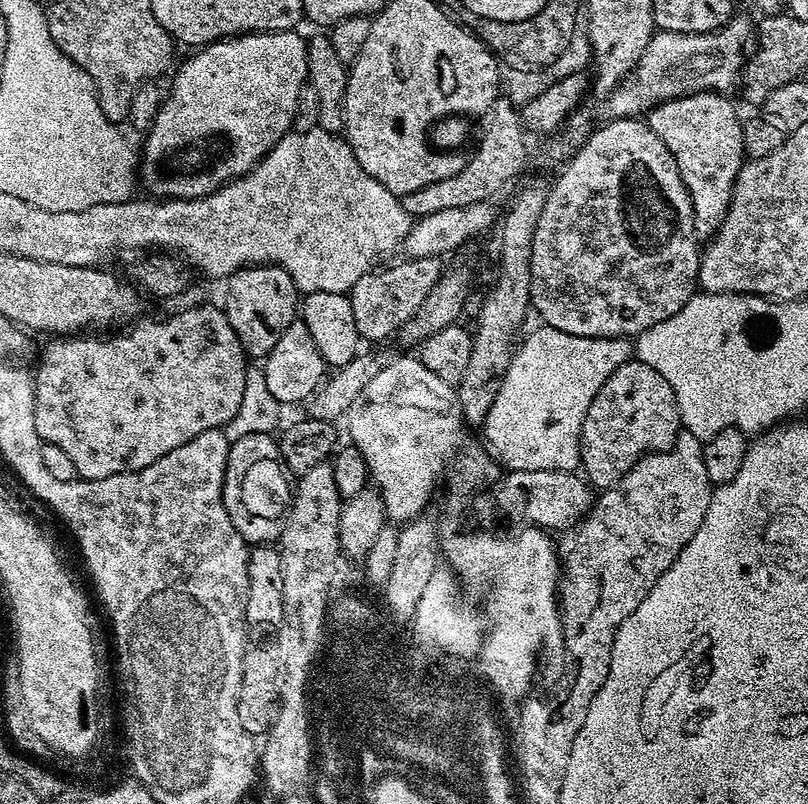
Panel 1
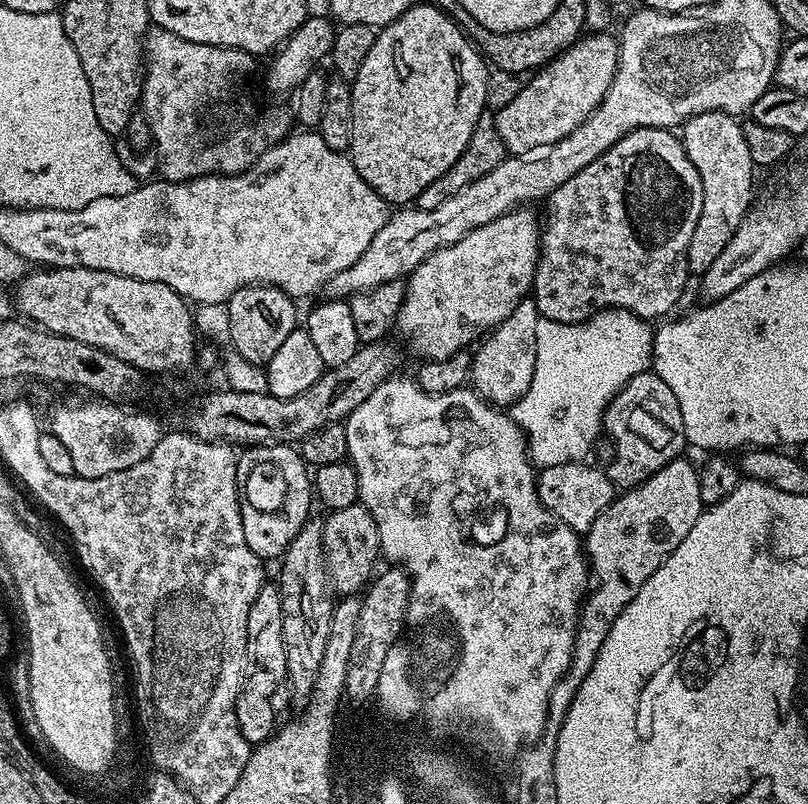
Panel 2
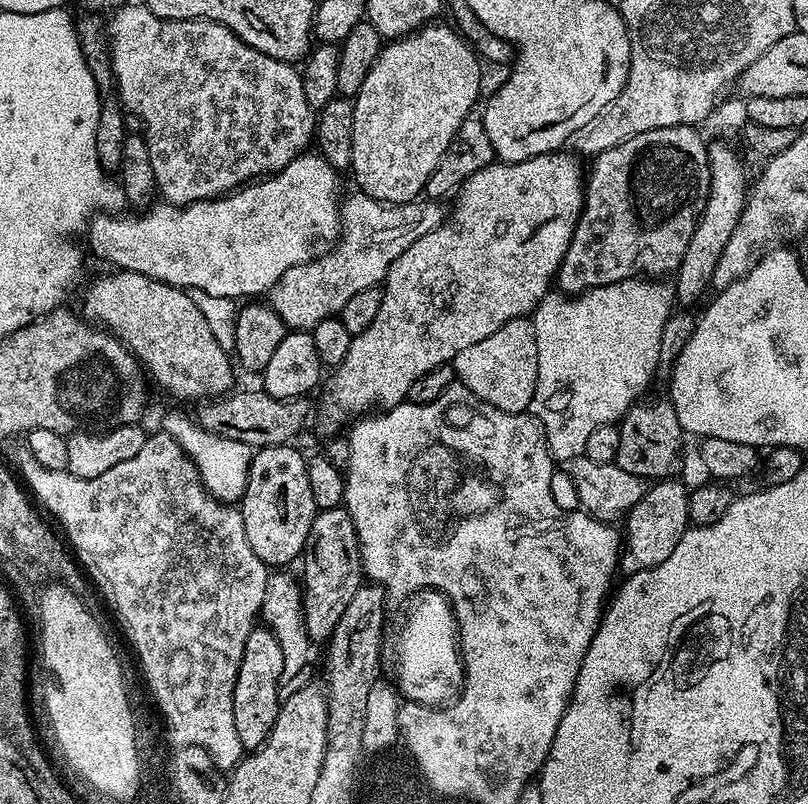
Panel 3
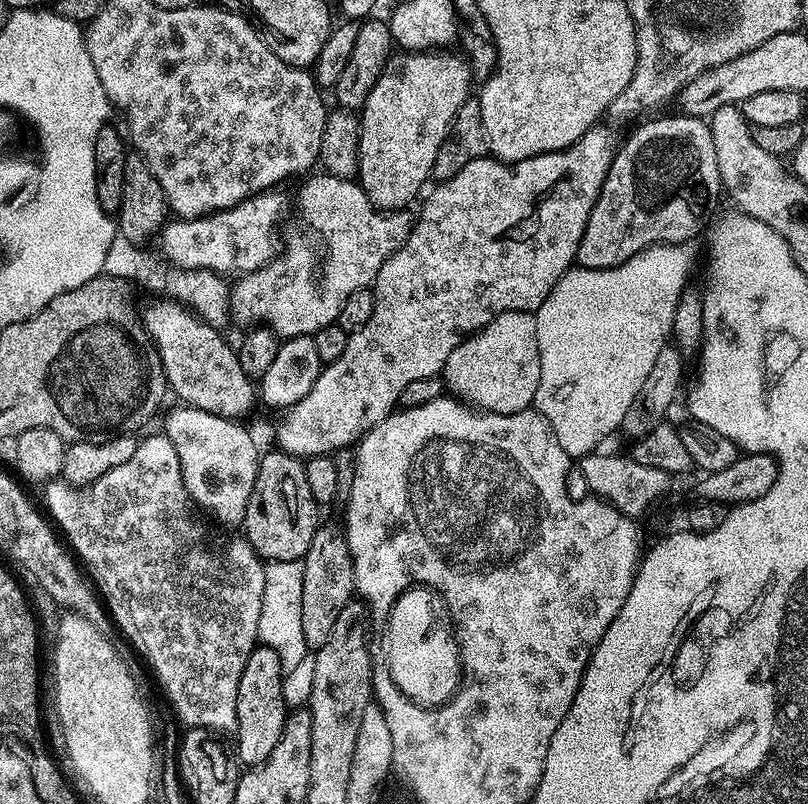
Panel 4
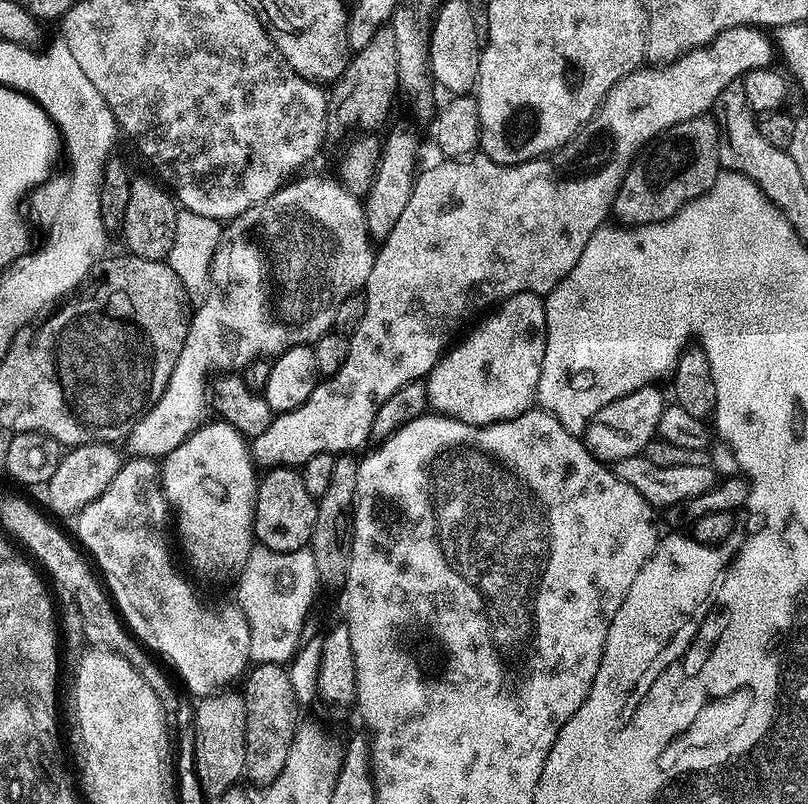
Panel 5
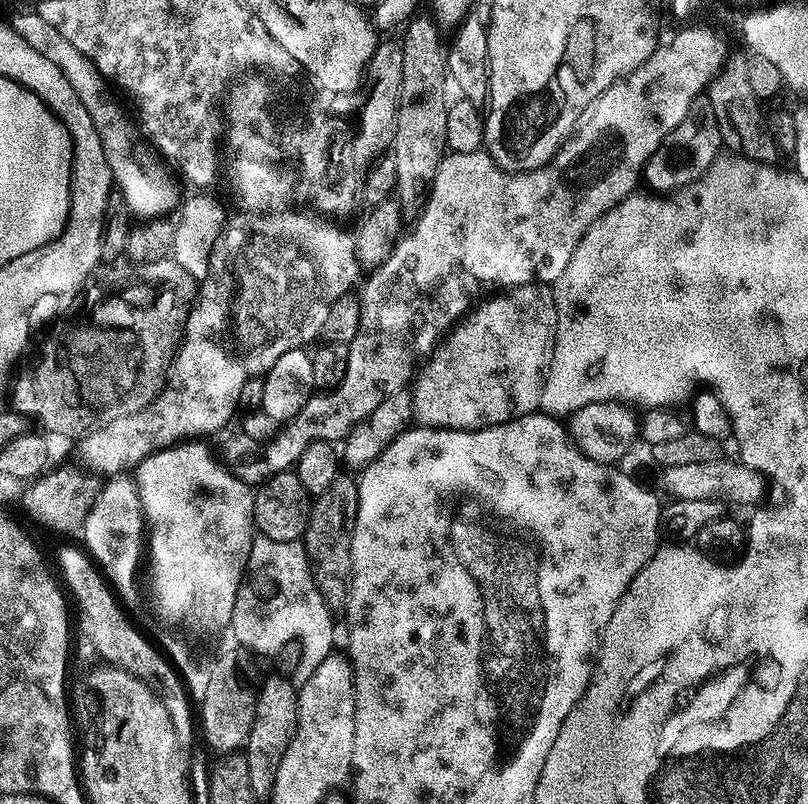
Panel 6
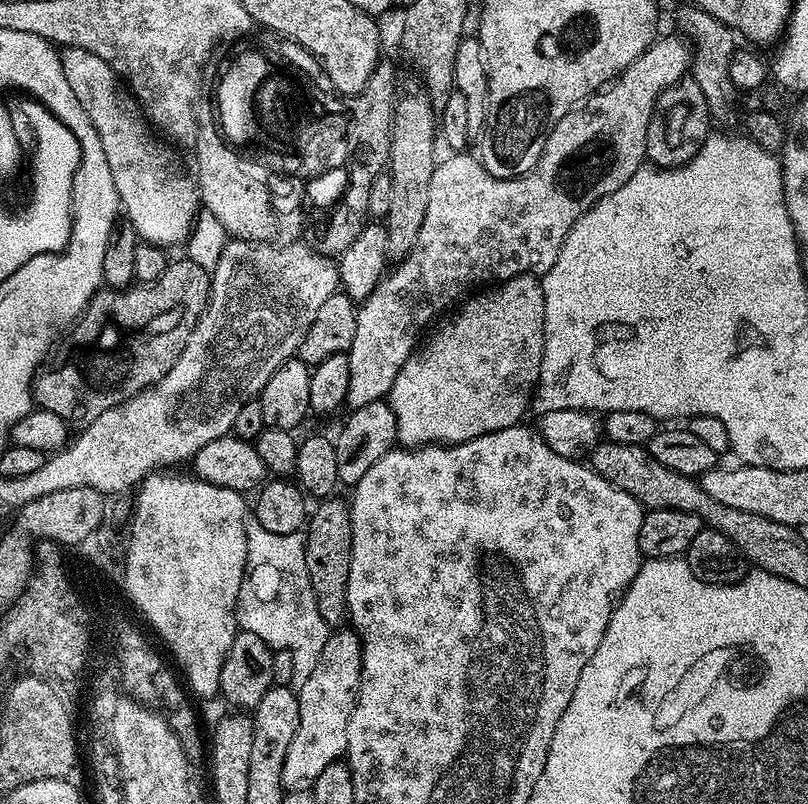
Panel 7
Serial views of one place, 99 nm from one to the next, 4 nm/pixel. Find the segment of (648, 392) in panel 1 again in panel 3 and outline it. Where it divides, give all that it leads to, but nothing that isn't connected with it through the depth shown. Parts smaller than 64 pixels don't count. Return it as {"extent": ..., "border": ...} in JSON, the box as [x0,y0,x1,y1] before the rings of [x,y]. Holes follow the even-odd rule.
{"extent":[614,399,686,482],"border":[[[671,399],[656,400],[653,404],[644,403],[633,404],[619,421],[620,441],[616,444],[614,463],[630,474],[638,474],[649,481],[659,482],[677,475],[686,433]]]}

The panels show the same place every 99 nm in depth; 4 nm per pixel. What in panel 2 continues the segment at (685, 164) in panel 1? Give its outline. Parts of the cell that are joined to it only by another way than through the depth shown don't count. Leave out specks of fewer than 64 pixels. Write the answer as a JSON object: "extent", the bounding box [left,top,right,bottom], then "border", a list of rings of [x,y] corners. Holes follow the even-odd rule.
{"extent":[682,112,754,274],"border":[[[703,112],[691,116],[682,125],[682,139],[690,162],[694,162],[694,170],[698,170],[698,178],[702,178],[702,214],[698,214],[698,226],[694,226],[687,251],[689,273],[701,274],[713,265],[714,258],[729,245],[730,238],[749,217],[754,204],[754,165],[741,121],[727,112]]]}

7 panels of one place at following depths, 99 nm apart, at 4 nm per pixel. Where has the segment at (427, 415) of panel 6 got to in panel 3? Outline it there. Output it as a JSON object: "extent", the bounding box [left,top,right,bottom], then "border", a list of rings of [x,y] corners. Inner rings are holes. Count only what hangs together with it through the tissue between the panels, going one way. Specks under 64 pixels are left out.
{"extent":[452,318,538,413],"border":[[[521,318],[506,322],[490,338],[466,346],[462,354],[452,359],[459,387],[470,390],[482,402],[503,412],[527,413],[532,407],[538,378],[538,342],[531,319]]]}

